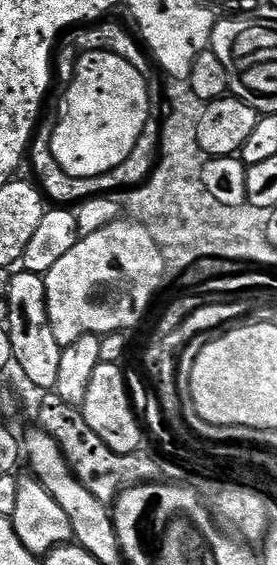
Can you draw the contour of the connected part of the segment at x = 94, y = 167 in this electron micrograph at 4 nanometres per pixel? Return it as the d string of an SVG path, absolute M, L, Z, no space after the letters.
M86 52L79 55L72 72L72 82L63 91L64 107L60 110L60 118L55 119L56 127L52 133L52 151L54 160L62 164L62 168L75 178L93 178L109 174L118 168L134 152L134 144L138 144L138 136L146 128L148 113L152 105L148 99L148 79L134 68L134 64L126 64L122 56L114 56L110 52Z

